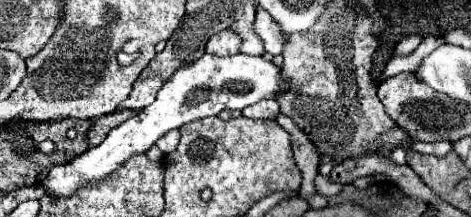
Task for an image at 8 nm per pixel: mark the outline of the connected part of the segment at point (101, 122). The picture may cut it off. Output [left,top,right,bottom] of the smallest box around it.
[87,111,137,147]

